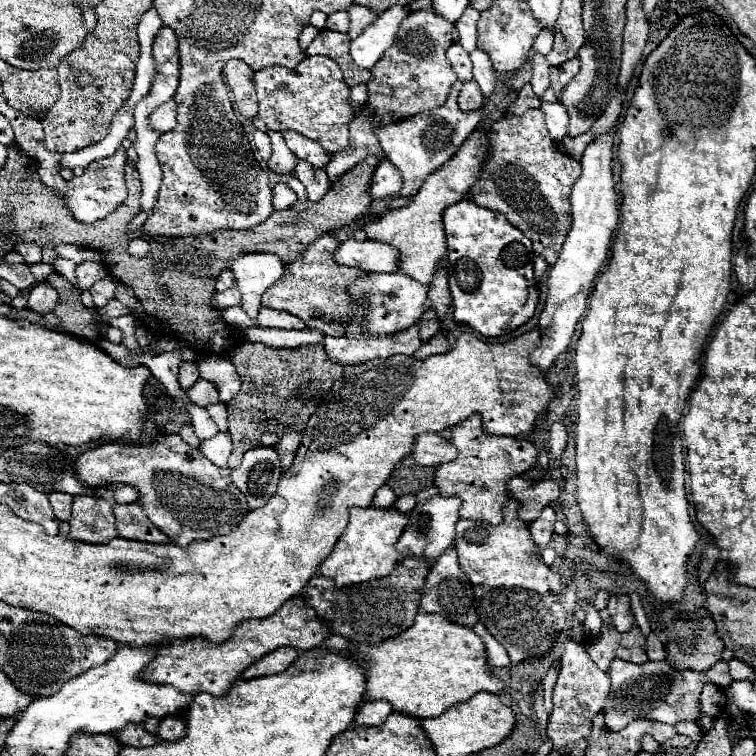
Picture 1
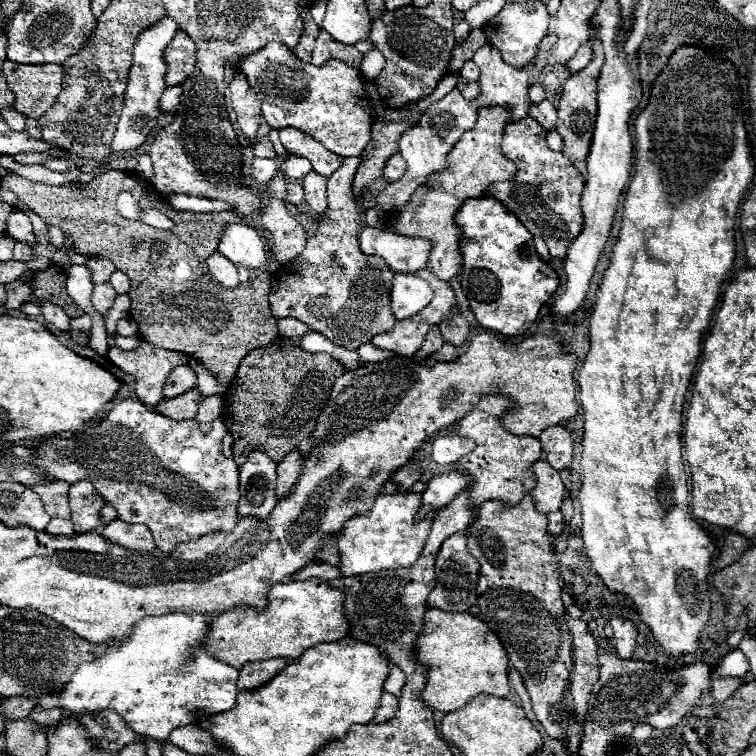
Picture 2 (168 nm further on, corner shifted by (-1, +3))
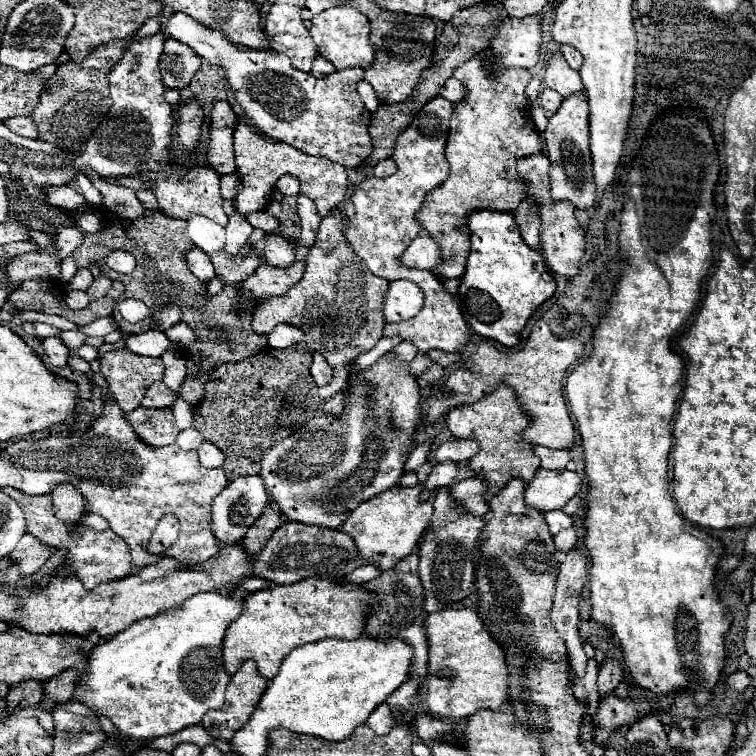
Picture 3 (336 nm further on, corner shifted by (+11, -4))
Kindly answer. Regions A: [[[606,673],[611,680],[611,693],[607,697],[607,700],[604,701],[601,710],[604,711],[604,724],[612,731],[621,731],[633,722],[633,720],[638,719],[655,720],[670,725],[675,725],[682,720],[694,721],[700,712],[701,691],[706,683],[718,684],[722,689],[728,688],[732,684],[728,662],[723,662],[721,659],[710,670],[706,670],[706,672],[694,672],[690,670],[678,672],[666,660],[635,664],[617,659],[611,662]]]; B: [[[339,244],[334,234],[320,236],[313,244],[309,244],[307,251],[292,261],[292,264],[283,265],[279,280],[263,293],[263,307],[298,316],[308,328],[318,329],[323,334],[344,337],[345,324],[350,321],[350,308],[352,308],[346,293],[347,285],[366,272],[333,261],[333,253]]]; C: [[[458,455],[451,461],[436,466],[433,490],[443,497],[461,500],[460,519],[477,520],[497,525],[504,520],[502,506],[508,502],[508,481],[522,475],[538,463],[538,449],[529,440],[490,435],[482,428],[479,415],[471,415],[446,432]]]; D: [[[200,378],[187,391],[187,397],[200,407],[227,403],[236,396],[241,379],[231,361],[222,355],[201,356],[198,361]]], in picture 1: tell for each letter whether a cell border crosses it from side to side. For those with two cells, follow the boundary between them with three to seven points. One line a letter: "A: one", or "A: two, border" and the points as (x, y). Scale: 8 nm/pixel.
A: one
B: one
C: one
D: two, border (200, 378), (209, 380), (215, 386), (220, 401)

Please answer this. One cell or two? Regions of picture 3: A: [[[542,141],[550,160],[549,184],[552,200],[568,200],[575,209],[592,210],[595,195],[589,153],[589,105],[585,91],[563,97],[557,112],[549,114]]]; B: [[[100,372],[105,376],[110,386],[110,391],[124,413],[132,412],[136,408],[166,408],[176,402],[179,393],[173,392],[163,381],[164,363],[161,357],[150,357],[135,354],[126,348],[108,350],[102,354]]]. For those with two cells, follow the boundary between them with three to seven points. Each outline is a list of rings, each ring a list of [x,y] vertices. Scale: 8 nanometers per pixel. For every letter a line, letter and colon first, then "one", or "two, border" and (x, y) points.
A: one
B: two, border (162, 381), (155, 381), (145, 391), (141, 404)

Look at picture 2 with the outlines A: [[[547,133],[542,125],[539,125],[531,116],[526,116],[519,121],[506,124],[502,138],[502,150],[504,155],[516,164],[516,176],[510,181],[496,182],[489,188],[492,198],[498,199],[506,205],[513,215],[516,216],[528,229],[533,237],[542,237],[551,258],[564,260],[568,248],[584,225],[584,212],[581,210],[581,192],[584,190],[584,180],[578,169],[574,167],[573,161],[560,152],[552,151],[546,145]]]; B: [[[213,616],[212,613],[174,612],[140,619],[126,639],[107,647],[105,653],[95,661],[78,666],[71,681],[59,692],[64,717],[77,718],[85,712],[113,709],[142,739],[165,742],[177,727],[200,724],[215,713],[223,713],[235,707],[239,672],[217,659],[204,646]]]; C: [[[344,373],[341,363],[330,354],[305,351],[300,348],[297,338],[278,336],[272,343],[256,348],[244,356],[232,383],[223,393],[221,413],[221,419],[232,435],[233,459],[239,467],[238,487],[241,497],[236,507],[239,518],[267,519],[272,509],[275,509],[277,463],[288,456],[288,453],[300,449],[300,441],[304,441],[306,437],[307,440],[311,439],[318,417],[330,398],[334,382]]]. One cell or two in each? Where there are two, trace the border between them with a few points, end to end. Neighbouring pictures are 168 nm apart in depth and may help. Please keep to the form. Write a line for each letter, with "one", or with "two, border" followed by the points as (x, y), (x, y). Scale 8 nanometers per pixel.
A: one
B: one
C: two, border (276, 463), (264, 452), (255, 450), (239, 467)

